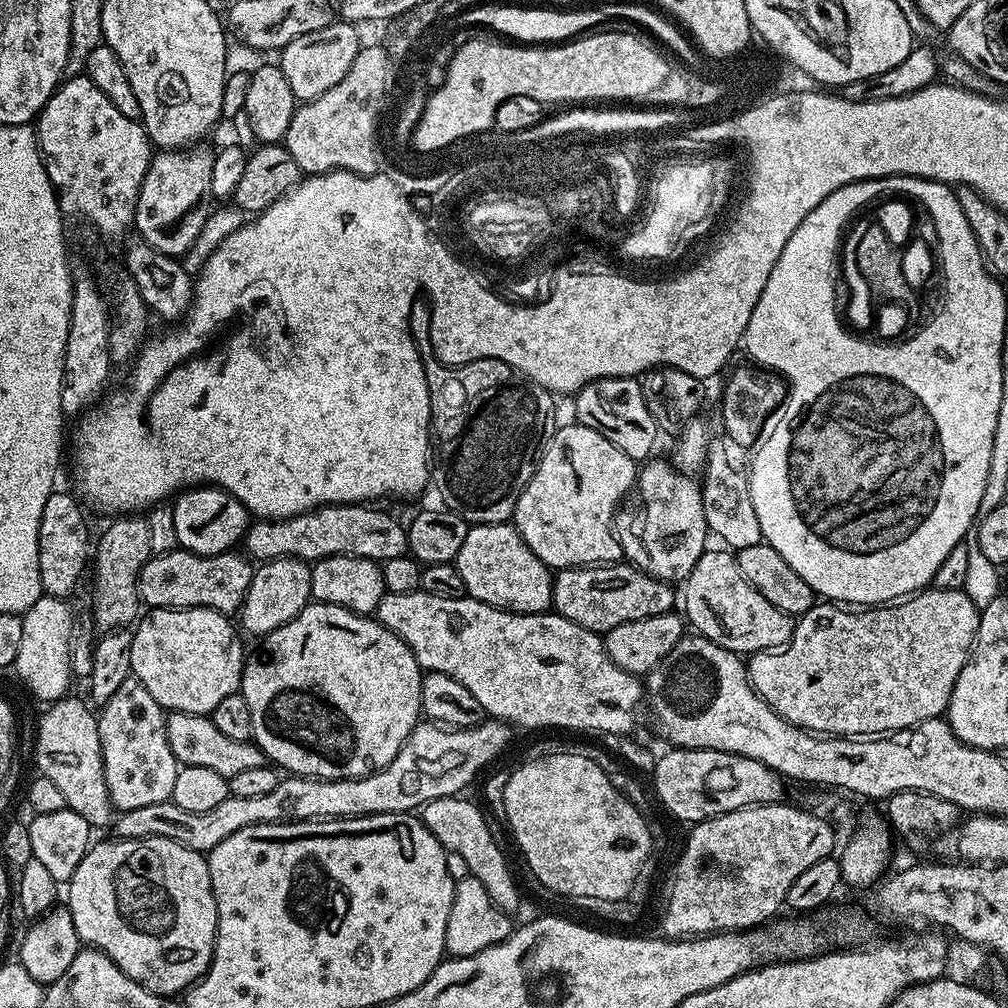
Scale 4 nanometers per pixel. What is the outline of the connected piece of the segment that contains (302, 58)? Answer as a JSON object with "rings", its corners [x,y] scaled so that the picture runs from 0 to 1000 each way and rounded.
{"rings":[[[330,22],[319,30],[300,34],[300,38],[292,38],[292,42],[277,49],[278,68],[280,73],[284,73],[284,81],[288,81],[288,89],[294,94],[295,100],[315,97],[315,93],[323,93],[327,85],[335,85],[335,81],[343,77],[347,65],[351,65],[351,58],[359,47],[353,28],[354,25],[349,22]]]}

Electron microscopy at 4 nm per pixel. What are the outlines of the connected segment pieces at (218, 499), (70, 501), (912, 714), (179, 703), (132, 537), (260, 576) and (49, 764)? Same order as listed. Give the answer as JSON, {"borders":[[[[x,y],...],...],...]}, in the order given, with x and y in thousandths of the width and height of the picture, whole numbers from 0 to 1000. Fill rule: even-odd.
{"borders":[[[[209,482],[188,484],[176,491],[171,500],[171,528],[180,545],[197,552],[215,552],[231,547],[246,531],[248,509],[236,494]]],[[[53,486],[42,505],[42,522],[38,522],[38,569],[42,573],[45,591],[70,592],[79,570],[84,570],[89,560],[87,520],[83,517],[84,505],[70,487]]],[[[922,581],[892,597],[885,597],[880,601],[861,601],[856,605],[842,605],[828,597],[811,597],[789,616],[786,632],[777,643],[765,647],[747,647],[741,652],[742,676],[746,678],[750,689],[758,693],[781,718],[818,730],[869,732],[874,728],[888,728],[896,726],[898,722],[908,722],[928,710],[936,711],[944,691],[946,677],[950,677],[950,669],[954,669],[960,652],[964,650],[964,641],[968,637],[968,626],[972,620],[973,604],[970,599],[968,603],[967,597],[958,588],[959,586],[950,583],[938,585]]],[[[153,603],[146,609],[148,611],[144,610],[131,627],[131,671],[149,685],[153,696],[157,696],[160,702],[167,706],[206,710],[220,692],[238,686],[238,674],[242,672],[244,658],[242,639],[238,636],[235,620],[231,616],[230,620],[223,608],[214,607],[211,603]]],[[[119,510],[115,516],[99,532],[99,537],[93,540],[93,555],[89,560],[89,571],[91,567],[91,615],[99,622],[100,628],[114,627],[116,623],[127,623],[136,618],[140,610],[141,596],[139,586],[135,578],[139,572],[141,562],[150,556],[153,551],[151,545],[151,524],[143,517],[139,510]]],[[[291,552],[263,556],[251,566],[250,576],[236,604],[236,619],[243,628],[261,633],[291,615],[310,595],[310,560]]],[[[71,693],[58,694],[45,701],[48,703],[36,722],[35,765],[50,772],[62,787],[66,802],[73,804],[73,808],[81,808],[87,817],[110,818],[113,803],[105,784],[97,710],[86,697],[83,699],[81,695]]]]}

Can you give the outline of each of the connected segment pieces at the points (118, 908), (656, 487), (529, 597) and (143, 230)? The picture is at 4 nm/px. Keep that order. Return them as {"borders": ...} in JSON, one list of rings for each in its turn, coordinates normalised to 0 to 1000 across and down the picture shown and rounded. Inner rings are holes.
{"borders":[[[[169,831],[110,832],[92,836],[81,855],[77,855],[77,863],[73,863],[65,875],[65,898],[79,936],[106,946],[117,962],[140,976],[146,984],[164,990],[178,989],[202,969],[210,957],[214,938],[216,903],[203,846],[169,835]]],[[[644,455],[634,465],[629,481],[630,491],[635,491],[636,496],[635,512],[612,511],[609,523],[622,559],[654,575],[678,577],[703,543],[704,529],[694,493],[695,483],[662,455],[651,455]]],[[[511,519],[468,520],[462,530],[462,538],[458,538],[458,546],[454,546],[451,557],[454,569],[458,569],[458,577],[463,590],[474,597],[482,597],[491,603],[501,603],[504,607],[542,607],[548,603],[549,564],[540,561],[538,554],[522,542],[522,538],[512,527]]],[[[200,146],[156,150],[147,163],[145,177],[141,177],[133,226],[139,229],[136,230],[138,237],[166,254],[182,256],[186,252],[212,206],[209,190],[212,151]]]]}

